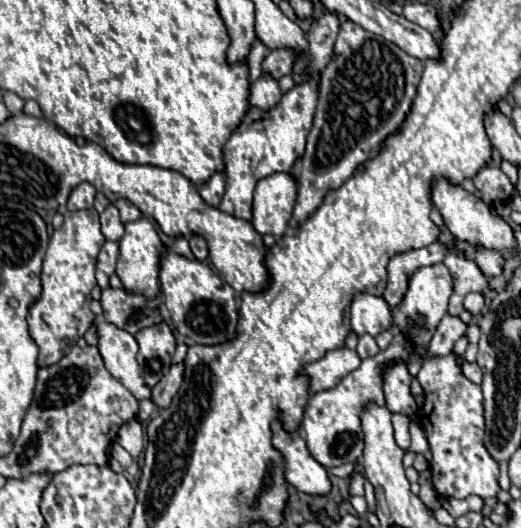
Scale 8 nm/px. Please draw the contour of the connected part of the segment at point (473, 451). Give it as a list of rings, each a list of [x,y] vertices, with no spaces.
[[[450,352],[448,356],[430,356],[424,360],[420,372],[418,372],[418,382],[424,390],[424,404],[418,412],[418,422],[426,432],[432,460],[430,460],[430,472],[432,472],[432,484],[434,490],[442,498],[468,498],[472,494],[480,498],[492,498],[500,490],[498,486],[498,464],[488,456],[488,450],[482,444],[484,436],[484,408],[482,408],[482,390],[478,384],[470,382],[462,374],[462,364],[464,356],[458,356]]]

